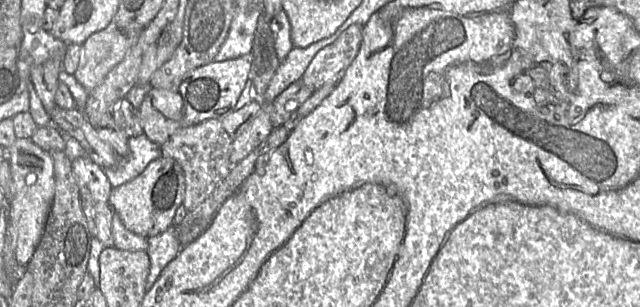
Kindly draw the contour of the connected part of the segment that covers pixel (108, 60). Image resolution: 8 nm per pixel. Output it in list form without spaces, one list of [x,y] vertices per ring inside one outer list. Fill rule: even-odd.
[[[112,20],[105,29],[93,33],[82,44],[75,78],[90,92],[123,60],[129,47],[129,39]]]

